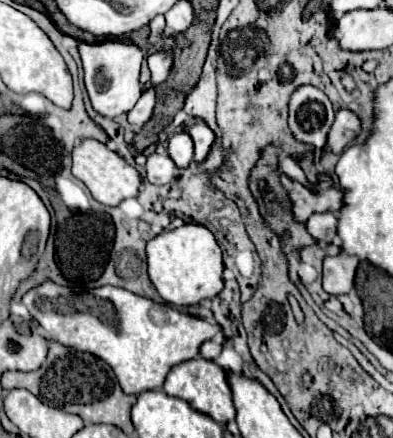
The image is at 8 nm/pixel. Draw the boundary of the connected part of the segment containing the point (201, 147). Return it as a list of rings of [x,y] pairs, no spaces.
[[[205,123],[189,127],[187,133],[191,135],[191,139],[195,143],[195,163],[203,163],[215,143],[215,133]]]

